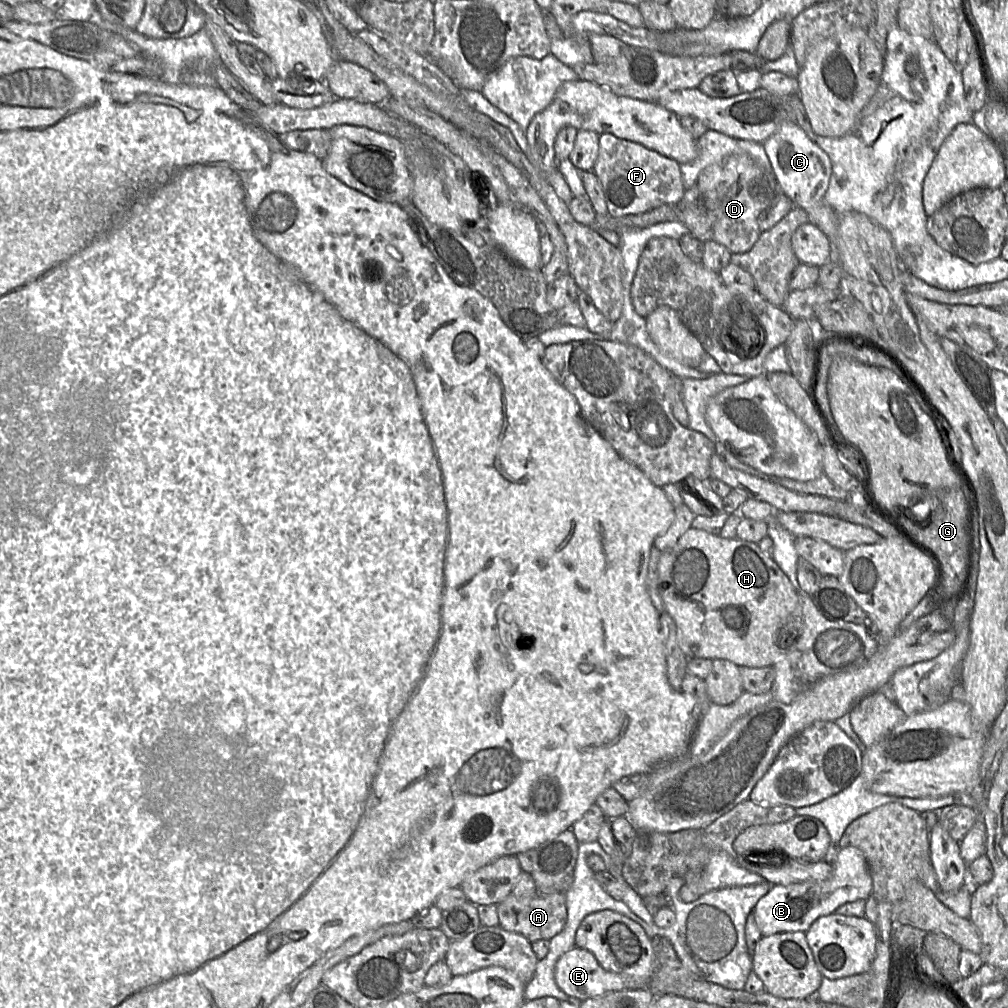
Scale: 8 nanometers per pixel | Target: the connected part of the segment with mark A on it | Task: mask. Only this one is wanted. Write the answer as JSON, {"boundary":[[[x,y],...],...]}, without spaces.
{"boundary":[[[552,893],[549,895],[535,894],[529,897],[518,898],[509,894],[497,904],[499,926],[509,932],[524,936],[530,943],[539,940],[550,940],[559,934],[567,919],[566,894]]]}

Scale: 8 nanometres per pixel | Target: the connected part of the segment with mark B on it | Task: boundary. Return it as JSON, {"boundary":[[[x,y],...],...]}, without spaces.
{"boundary":[[[856,847],[841,848],[832,864],[832,874],[823,882],[799,882],[789,885],[772,885],[752,910],[762,936],[782,932],[806,932],[819,917],[834,913],[845,903],[867,900],[872,893],[873,882],[866,858]]]}

